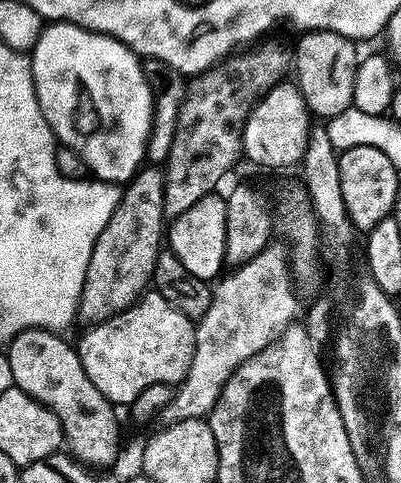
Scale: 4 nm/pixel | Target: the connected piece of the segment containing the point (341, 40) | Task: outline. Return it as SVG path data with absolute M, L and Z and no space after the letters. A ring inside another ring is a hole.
M303 32L297 37L298 45L292 48L292 72L296 77L298 89L302 91L302 97L307 108L315 117L329 118L336 114L344 114L354 103L354 83L356 82L356 70L360 59L355 41L335 32Z

